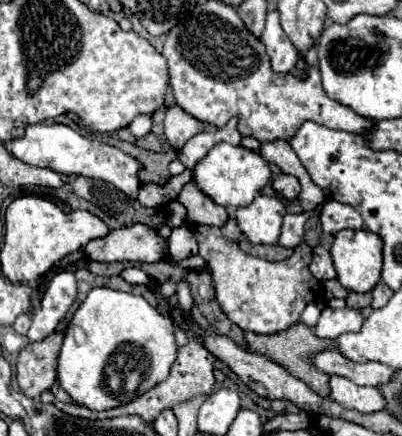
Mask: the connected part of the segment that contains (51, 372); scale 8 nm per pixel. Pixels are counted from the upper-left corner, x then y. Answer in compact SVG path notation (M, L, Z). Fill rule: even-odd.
M52 333L42 341L28 343L16 361L16 379L26 397L40 397L56 381L56 357L64 335Z

